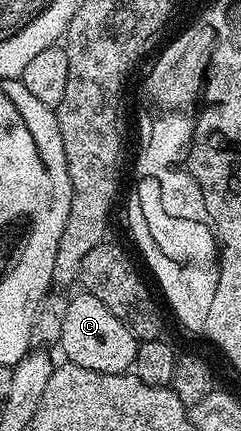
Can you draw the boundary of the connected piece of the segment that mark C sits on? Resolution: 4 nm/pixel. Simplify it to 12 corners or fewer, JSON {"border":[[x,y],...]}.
{"border":[[84,290],[59,348],[75,366],[132,369],[139,341]]}

